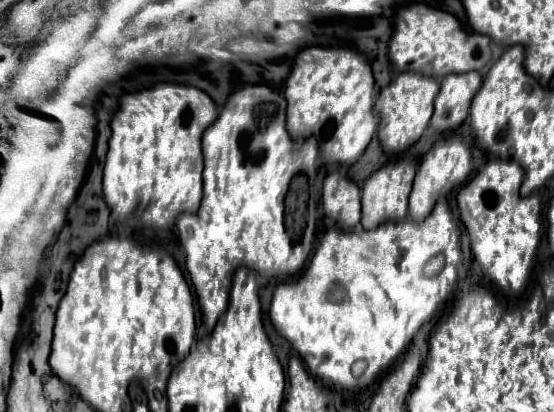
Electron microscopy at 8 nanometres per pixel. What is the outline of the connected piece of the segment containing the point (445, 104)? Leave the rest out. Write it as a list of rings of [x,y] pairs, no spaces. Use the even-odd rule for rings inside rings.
[[[481,72],[449,74],[441,82],[441,90],[435,98],[431,128],[437,132],[449,132],[459,128],[469,114],[471,100],[479,90],[481,80]]]

